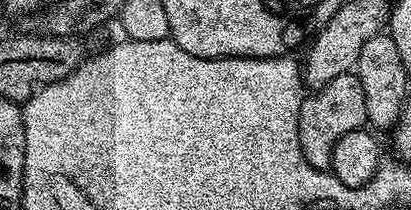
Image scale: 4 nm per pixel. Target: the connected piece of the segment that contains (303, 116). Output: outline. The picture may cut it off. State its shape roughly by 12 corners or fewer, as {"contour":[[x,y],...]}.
{"contour":[[354,72],[303,98],[301,151],[330,170],[341,135],[366,125]]}

